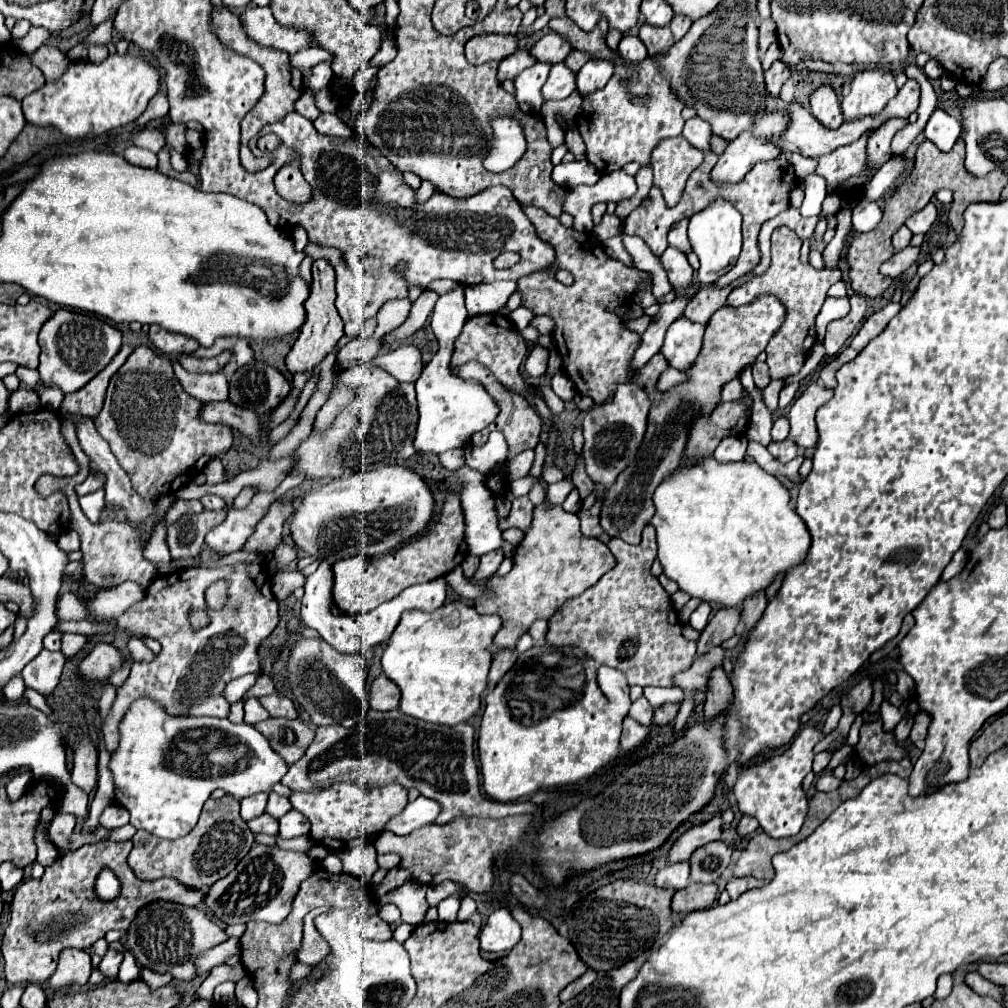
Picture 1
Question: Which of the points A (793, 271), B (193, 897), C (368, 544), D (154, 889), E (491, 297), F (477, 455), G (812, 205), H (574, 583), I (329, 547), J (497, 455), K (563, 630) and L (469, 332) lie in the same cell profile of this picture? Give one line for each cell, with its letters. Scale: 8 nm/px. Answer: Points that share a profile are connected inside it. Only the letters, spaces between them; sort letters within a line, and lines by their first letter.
A
B D
C I
E
F J
G
H
K
L

